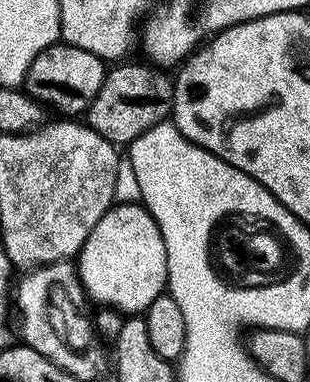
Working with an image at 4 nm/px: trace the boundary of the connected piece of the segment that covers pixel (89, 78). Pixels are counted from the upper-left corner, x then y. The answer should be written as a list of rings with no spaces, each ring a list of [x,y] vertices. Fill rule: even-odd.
[[[56,43],[33,59],[27,71],[25,91],[48,110],[60,109],[63,115],[83,115],[97,97],[97,91],[101,91],[107,71],[103,58],[93,55],[93,51],[81,51],[81,47]]]

